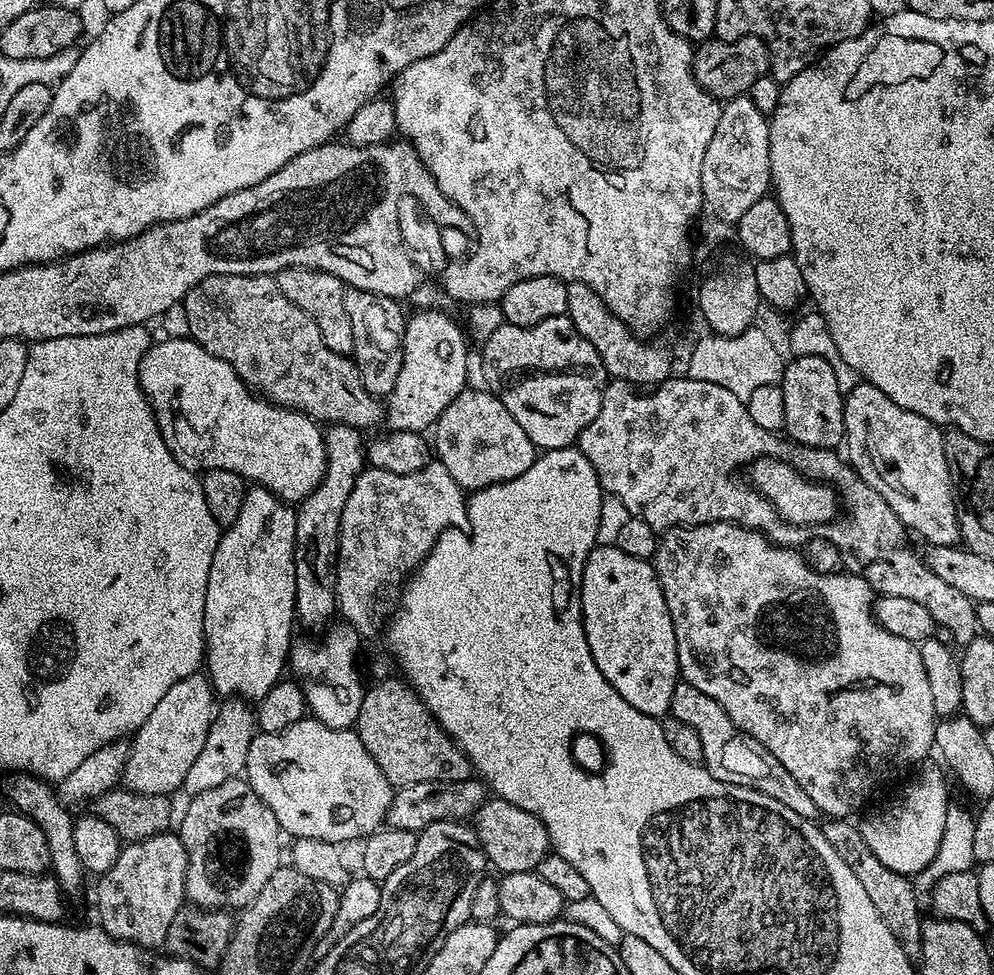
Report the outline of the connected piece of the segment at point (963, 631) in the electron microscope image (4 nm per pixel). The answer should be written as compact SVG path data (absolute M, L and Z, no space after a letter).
M880 548L880 552L872 552L872 556L880 556L884 564L870 562L863 569L862 575L877 593L886 596L897 596L898 598L910 598L913 602L918 602L936 620L941 629L944 628L957 640L960 646L969 644L978 635L978 625L976 623L976 604L962 590L954 590L954 586L942 582L930 566L923 555L910 548L907 552L900 552L900 548Z

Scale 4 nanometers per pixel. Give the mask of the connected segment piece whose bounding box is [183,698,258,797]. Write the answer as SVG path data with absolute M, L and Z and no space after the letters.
M225 699L213 715L212 725L206 734L206 746L202 746L198 762L194 762L194 766L190 766L190 774L186 774L183 791L194 797L206 790L214 790L214 786L222 786L222 782L237 779L244 772L252 739L257 734L255 711L243 699Z

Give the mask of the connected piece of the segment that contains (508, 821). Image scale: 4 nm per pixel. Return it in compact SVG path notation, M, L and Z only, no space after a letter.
M499 798L485 799L484 807L474 817L476 836L484 849L484 859L500 874L536 872L542 858L549 855L548 831L537 816Z

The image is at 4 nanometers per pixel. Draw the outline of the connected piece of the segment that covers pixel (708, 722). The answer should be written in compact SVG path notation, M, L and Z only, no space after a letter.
M677 682L674 686L674 694L670 698L670 715L678 718L678 722L686 722L686 726L698 733L698 739L702 742L702 764L708 769L708 773L727 784L742 786L750 790L758 790L766 794L766 798L774 798L774 802L782 802L782 806L794 810L803 820L815 821L818 813L814 802L810 802L810 794L794 782L790 770L758 742L750 734L746 734L734 722L730 722L730 714L710 698L710 694L702 694L695 686L683 682Z

